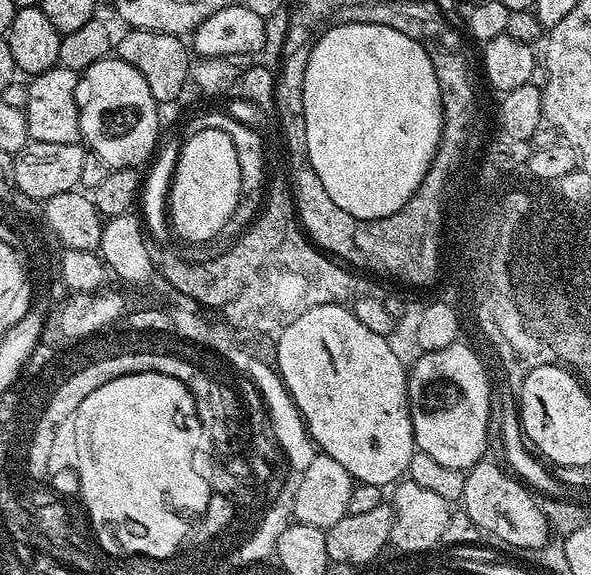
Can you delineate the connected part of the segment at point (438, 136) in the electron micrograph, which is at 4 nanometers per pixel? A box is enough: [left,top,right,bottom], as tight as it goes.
[303,20,443,221]

